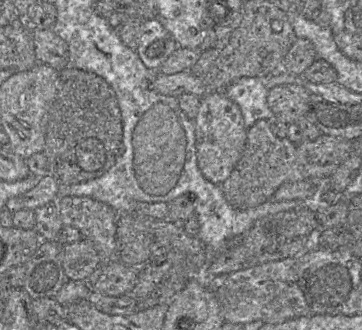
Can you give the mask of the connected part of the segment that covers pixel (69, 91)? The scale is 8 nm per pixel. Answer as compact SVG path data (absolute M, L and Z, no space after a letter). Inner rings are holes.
M76 68L58 72L57 90L48 112L43 150L47 158L47 173L59 184L80 184L104 175L119 157L123 141L121 112L114 90L102 77Z

